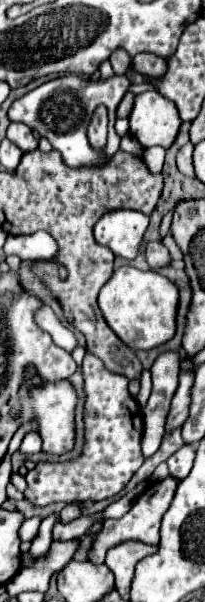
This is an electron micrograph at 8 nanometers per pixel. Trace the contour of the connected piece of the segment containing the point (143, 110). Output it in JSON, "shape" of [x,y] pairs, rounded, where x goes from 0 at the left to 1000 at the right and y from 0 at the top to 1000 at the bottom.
{"shape":[[[751,150],[663,159],[624,199],[634,199],[634,223],[702,246],[790,243],[820,249],[859,236],[859,226],[888,209],[888,196],[868,189],[859,173]]]}

